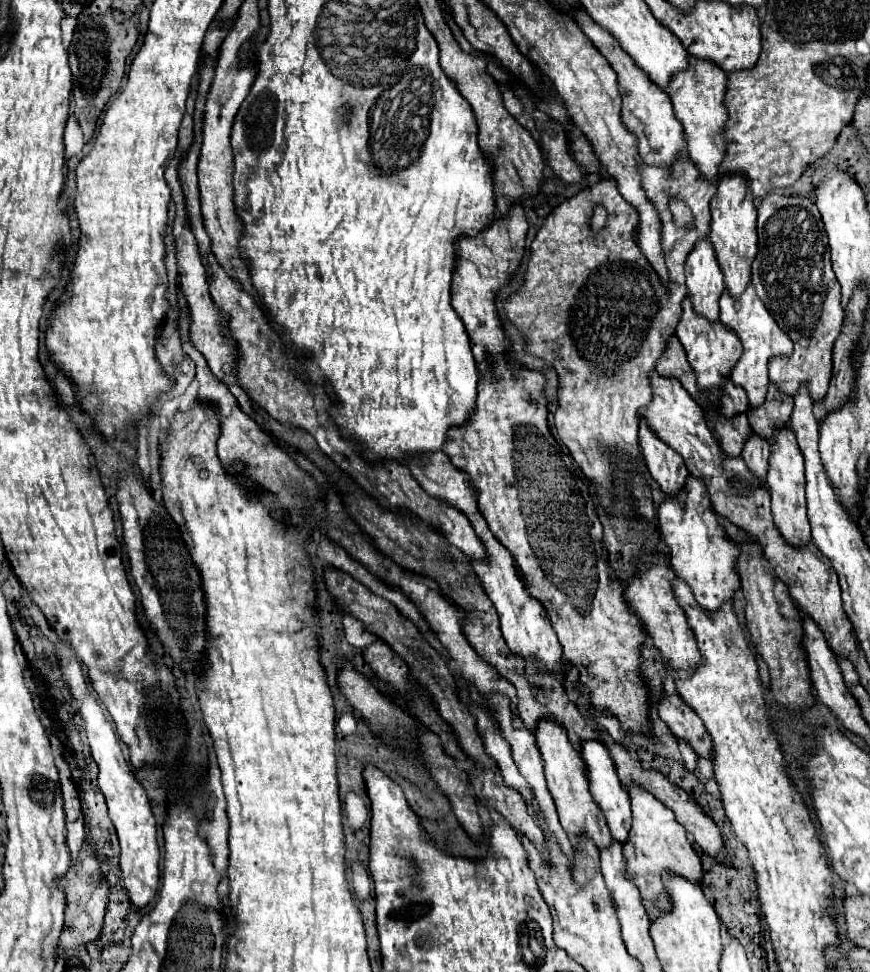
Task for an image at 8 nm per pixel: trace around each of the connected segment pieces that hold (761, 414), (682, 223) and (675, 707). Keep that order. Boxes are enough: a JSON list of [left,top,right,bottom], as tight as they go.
[[748,192,844,438],[670,198,694,228],[658,694,712,758]]

